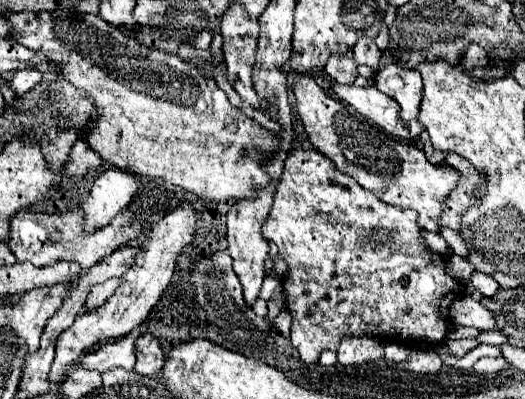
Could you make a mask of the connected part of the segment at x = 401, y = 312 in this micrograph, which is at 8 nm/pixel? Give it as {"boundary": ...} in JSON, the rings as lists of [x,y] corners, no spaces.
{"boundary":[[[290,150],[262,234],[278,246],[278,254],[288,264],[284,294],[292,314],[290,338],[306,366],[316,364],[318,354],[324,350],[336,352],[344,336],[376,336],[416,348],[424,346],[424,340],[428,346],[436,346],[436,342],[446,338],[450,330],[450,304],[464,294],[464,286],[448,276],[446,258],[434,252],[422,238],[416,212],[380,202],[356,180],[338,172],[318,150]]]}

